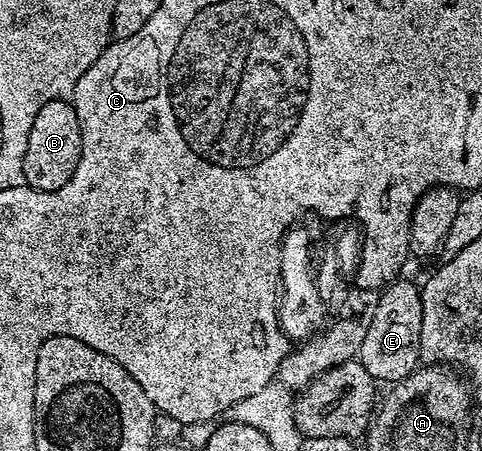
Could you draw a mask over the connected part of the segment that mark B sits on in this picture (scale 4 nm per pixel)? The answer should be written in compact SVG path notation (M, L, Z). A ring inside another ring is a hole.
M71 99L51 100L38 110L38 118L30 126L30 138L24 159L24 184L38 190L58 190L74 178L82 158L82 126Z

